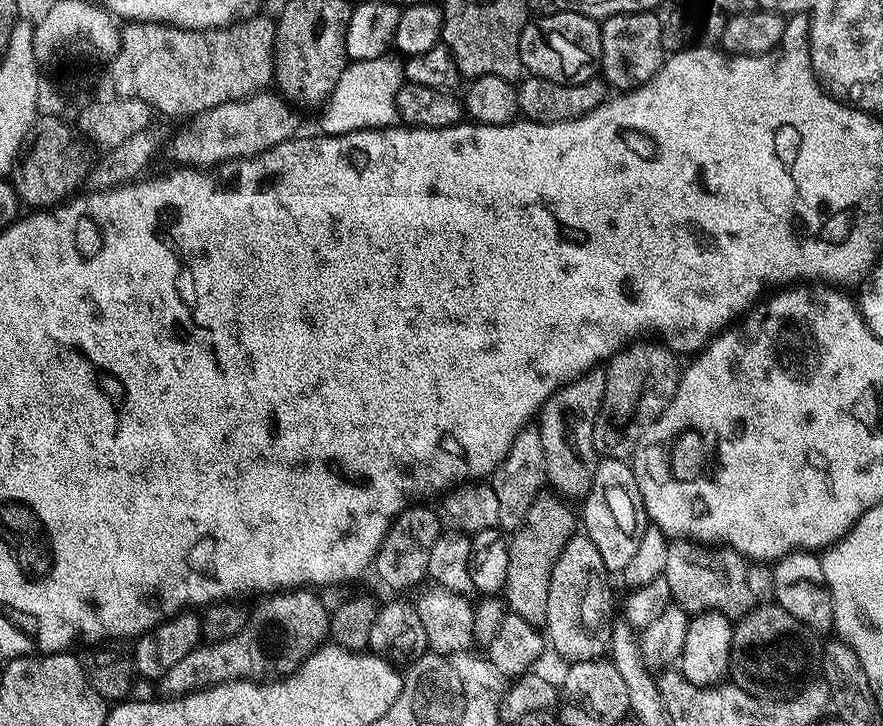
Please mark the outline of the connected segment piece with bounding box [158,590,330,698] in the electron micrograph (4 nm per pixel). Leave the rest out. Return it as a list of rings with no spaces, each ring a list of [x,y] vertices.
[[[285,590],[251,609],[246,626],[234,638],[201,643],[158,682],[169,697],[188,696],[231,680],[271,682],[289,676],[330,636],[330,612],[312,590]]]

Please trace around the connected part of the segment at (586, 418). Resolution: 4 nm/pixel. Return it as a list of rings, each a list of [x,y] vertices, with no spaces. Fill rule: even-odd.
[[[603,367],[591,368],[589,372],[583,372],[576,380],[571,380],[569,384],[563,384],[554,393],[543,408],[538,413],[538,427],[542,434],[542,450],[546,454],[546,470],[544,471],[547,483],[553,484],[555,491],[563,497],[583,498],[587,496],[592,479],[596,473],[596,467],[600,464],[601,457],[594,446],[594,426],[600,413],[600,403],[606,394],[606,382],[608,373]]]

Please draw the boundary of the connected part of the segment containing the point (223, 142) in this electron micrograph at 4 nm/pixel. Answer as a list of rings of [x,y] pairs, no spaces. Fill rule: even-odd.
[[[272,90],[256,92],[245,100],[214,106],[209,112],[202,112],[191,121],[192,129],[189,132],[177,136],[176,156],[180,159],[179,163],[208,170],[213,166],[227,164],[229,160],[257,156],[293,139],[301,128],[300,120],[291,107],[295,108],[283,95]]]

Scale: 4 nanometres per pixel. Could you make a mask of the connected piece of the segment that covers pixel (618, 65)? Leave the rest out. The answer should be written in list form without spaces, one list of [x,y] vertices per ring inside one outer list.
[[[655,11],[611,13],[600,24],[600,37],[602,38],[602,58],[600,59],[602,76],[609,85],[612,83],[616,90],[641,88],[656,77],[665,62],[662,30],[658,30]]]

